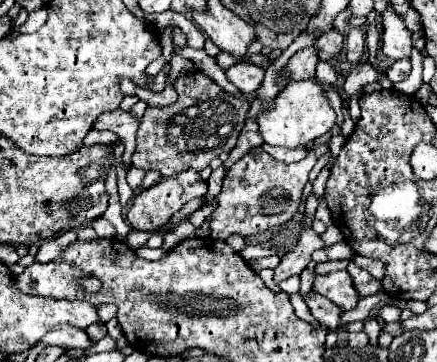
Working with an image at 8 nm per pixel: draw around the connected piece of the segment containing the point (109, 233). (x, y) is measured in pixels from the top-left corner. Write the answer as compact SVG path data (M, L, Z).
M96 219L96 221L92 223L92 227L96 229L96 235L98 235L98 237L114 239L114 235L116 235L116 229L114 229L114 225L112 225L110 221L106 221L106 219Z

